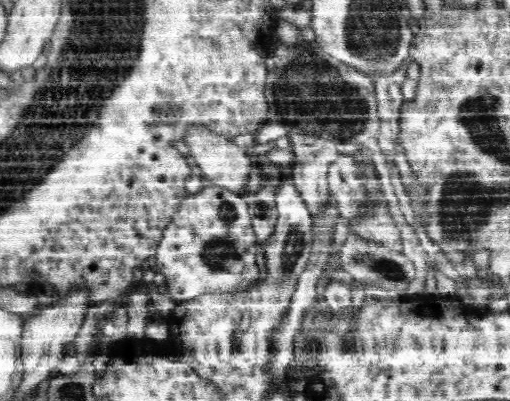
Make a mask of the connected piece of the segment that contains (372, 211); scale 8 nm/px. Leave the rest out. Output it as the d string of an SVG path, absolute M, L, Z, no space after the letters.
M358 148L352 154L354 164L358 166L358 178L362 180L362 206L360 206L360 214L352 220L348 220L349 234L354 238L365 240L367 243L380 244L386 250L392 252L402 252L402 236L400 236L400 228L398 224L392 220L386 196L382 192L382 185L380 185L380 178L378 178L378 170L374 166L374 156L368 148Z

